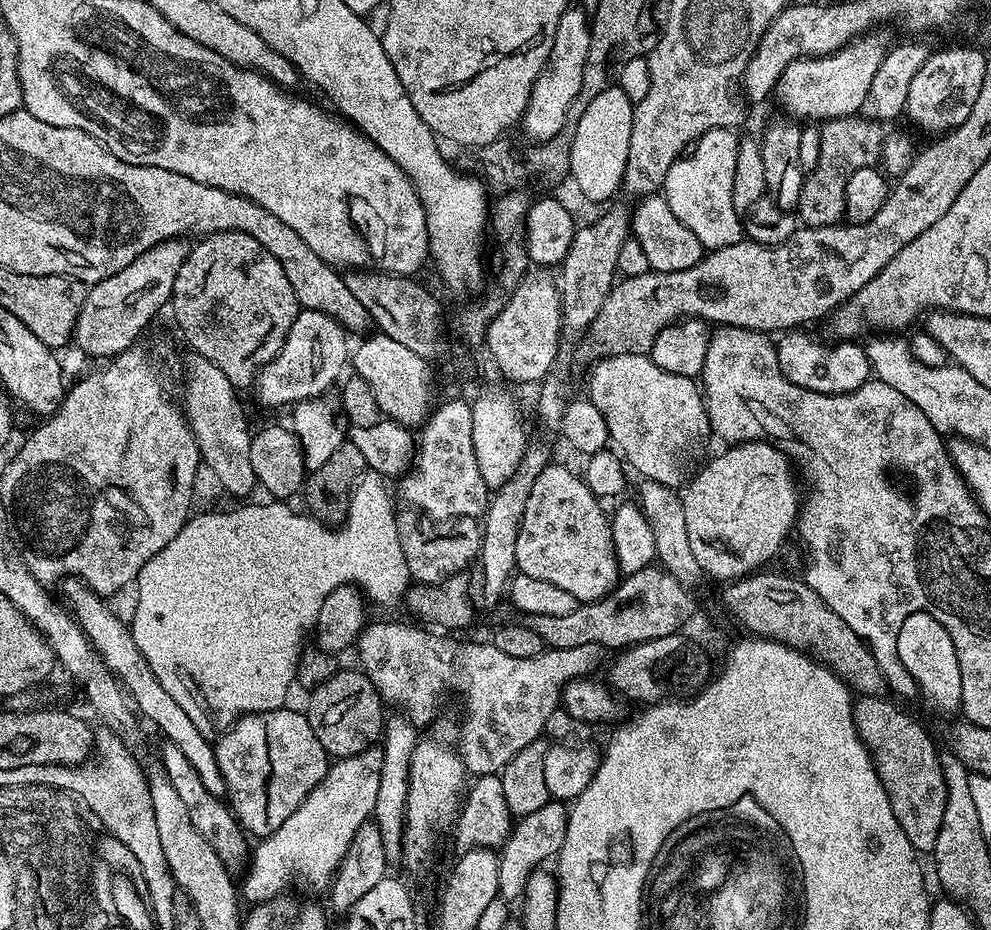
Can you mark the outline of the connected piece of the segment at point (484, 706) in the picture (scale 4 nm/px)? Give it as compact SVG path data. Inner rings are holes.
M369 623L364 628L358 639L358 647L360 646L360 664L365 676L370 678L370 682L378 689L381 697L389 705L401 704L403 711L409 720L417 726L428 724L436 716L436 707L440 704L440 695L447 688L457 688L464 695L464 721L460 724L460 744L458 743L458 751L462 759L464 759L464 767L473 777L477 776L494 776L503 772L504 767L514 758L514 754L518 754L518 750L526 750L526 746L530 746L530 742L541 739L545 735L544 727L547 724L547 718L550 717L552 711L558 708L562 700L564 685L569 680L579 680L587 677L588 672L600 660L601 649L594 644L586 646L574 646L573 648L548 648L542 654L538 654L538 658L531 660L530 658L513 658L511 654L505 654L502 650L498 650L498 646L494 646L490 642L484 644L468 644L465 648L456 648L456 644L452 640L447 640L444 636L431 636L428 632L423 632L420 628L410 628L406 624L372 624Z

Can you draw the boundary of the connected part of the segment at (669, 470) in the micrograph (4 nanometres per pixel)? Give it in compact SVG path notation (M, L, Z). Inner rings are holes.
M646 354L612 355L594 363L586 390L590 400L595 396L628 396L628 428L615 428L610 437L627 467L645 480L683 489L701 467L708 439L714 436L697 381L662 370Z

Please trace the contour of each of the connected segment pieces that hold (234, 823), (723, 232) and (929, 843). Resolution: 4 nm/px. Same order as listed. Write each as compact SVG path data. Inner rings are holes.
M167 742L161 743L161 745L158 763L166 770L170 783L174 785L174 791L178 793L186 810L190 810L190 822L194 822L198 834L202 834L202 838L206 838L206 842L210 842L210 846L214 848L214 854L218 854L218 858L225 867L229 870L240 867L243 869L250 856L249 837L241 828L240 821L237 820L231 807L221 797L210 794L210 790L206 790L202 778L198 778L198 770L194 770L194 766L190 766L190 761L182 755L182 750L178 750L178 746Z
M711 128L702 134L699 140L691 145L690 151L683 158L674 162L664 179L662 195L664 200L674 210L674 218L682 222L682 226L694 230L698 242L704 244L705 249L715 250L722 246L730 246L738 242L745 235L746 228L742 223L741 213L734 210L732 191L734 190L734 162L738 162L738 146L741 137L731 128Z
M861 695L852 708L856 729L876 762L894 818L917 853L935 853L942 816L946 814L946 778L932 736L911 716L884 696Z

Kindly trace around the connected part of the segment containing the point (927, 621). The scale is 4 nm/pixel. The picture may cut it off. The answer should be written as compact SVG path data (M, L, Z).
M915 612L902 622L902 630L898 632L896 657L901 669L908 670L908 676L920 687L924 700L936 712L956 712L962 708L962 670L958 666L958 654L954 650L954 642L929 612Z

